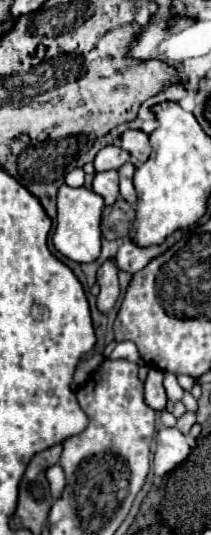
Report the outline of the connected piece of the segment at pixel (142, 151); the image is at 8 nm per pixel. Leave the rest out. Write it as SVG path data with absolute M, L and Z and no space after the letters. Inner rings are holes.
M125 131L121 135L121 147L125 151L129 151L133 157L137 157L139 161L145 161L149 159L151 155L151 145L149 145L149 137L143 133L143 131Z

